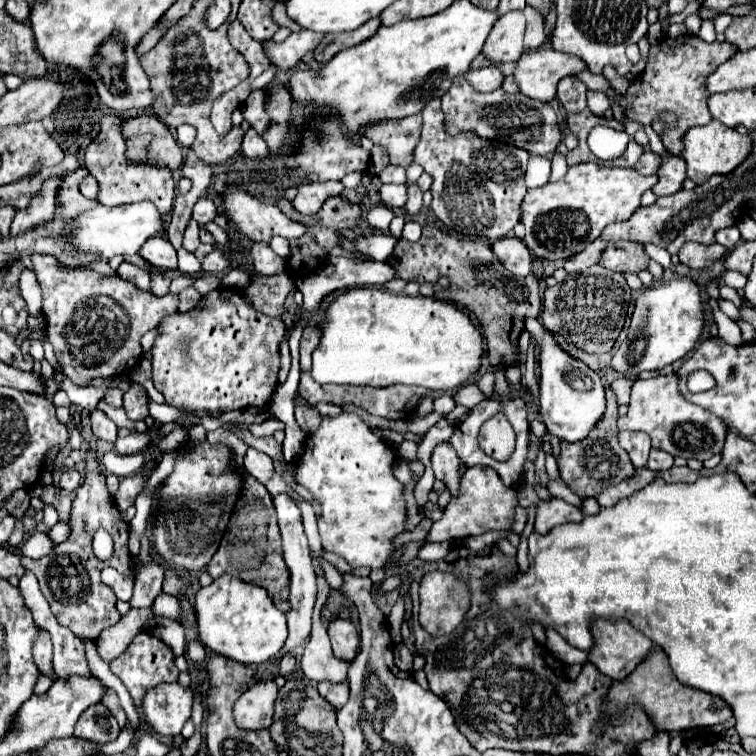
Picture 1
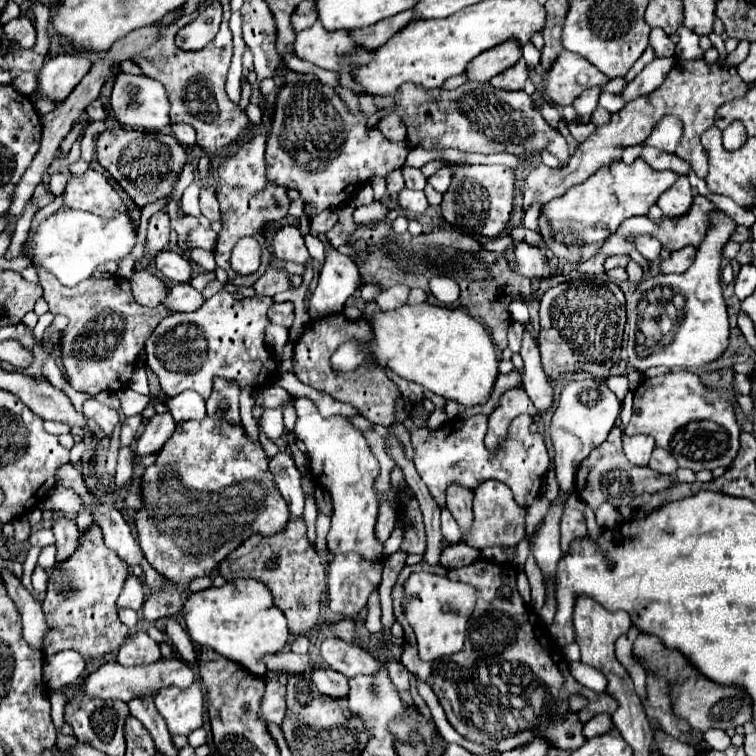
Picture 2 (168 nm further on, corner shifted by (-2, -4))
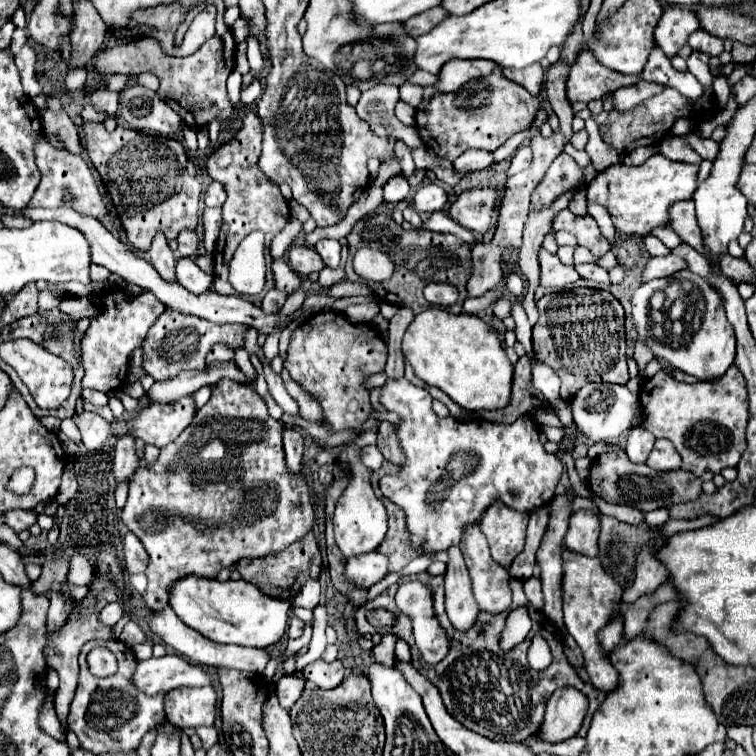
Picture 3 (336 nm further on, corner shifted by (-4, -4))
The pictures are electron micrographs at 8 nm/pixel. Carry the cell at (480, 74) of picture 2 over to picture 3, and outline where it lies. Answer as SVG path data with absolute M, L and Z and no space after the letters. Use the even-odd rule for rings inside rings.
M455 60L455 62L447 62L447 66L443 66L443 70L439 70L439 80L435 84L435 88L439 92L455 92L461 88L461 84L473 80L473 78L481 78L491 74L491 70L495 68L495 62L491 60Z

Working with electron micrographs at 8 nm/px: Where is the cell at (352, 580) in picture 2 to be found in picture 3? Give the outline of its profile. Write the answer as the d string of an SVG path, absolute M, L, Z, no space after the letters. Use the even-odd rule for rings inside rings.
M381 552L353 556L347 560L345 576L347 576L347 580L353 580L353 582L369 588L369 586L373 586L385 578L387 564L389 564L387 556L383 556Z

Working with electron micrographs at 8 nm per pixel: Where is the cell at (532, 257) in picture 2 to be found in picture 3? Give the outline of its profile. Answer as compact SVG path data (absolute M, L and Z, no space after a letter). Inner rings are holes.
M541 248L539 252L539 264L541 264L541 286L545 288L565 290L569 288L569 284L575 284L579 280L579 274L573 266L561 264L557 254L551 254L545 248Z

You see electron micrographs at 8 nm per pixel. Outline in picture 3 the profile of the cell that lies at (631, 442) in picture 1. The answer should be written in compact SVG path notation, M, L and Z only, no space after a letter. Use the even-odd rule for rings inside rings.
M633 428L629 432L627 446L625 446L629 460L635 464L643 464L647 460L649 452L653 450L653 442L655 442L655 438L651 432L647 432L645 428Z

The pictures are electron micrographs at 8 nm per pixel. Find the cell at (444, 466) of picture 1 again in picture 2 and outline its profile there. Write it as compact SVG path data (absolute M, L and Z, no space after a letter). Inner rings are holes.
M461 484L447 486L447 508L451 510L451 514L457 520L461 530L469 530L469 526L473 522L471 502L473 502L473 494L469 488L465 488Z

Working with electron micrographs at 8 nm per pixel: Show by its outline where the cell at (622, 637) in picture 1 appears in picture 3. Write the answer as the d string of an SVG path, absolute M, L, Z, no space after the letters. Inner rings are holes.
M563 546L561 550L563 558L563 612L565 612L565 628L575 638L575 642L581 646L585 656L585 670L589 672L589 678L595 688L603 692L611 692L617 682L619 674L609 662L609 656L603 652L597 632L617 614L619 610L619 598L623 594L621 586L603 570L599 558L587 558L581 554L573 554Z

